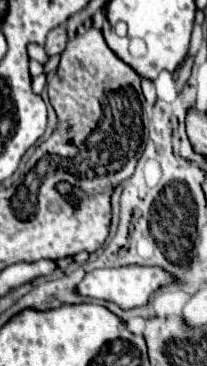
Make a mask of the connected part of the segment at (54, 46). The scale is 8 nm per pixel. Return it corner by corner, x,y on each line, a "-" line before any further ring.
59,26
57,30
51,30
49,36
47,36
47,42
45,42
45,52
47,52
47,56
61,54
61,52
65,50
65,44
67,44
65,26

